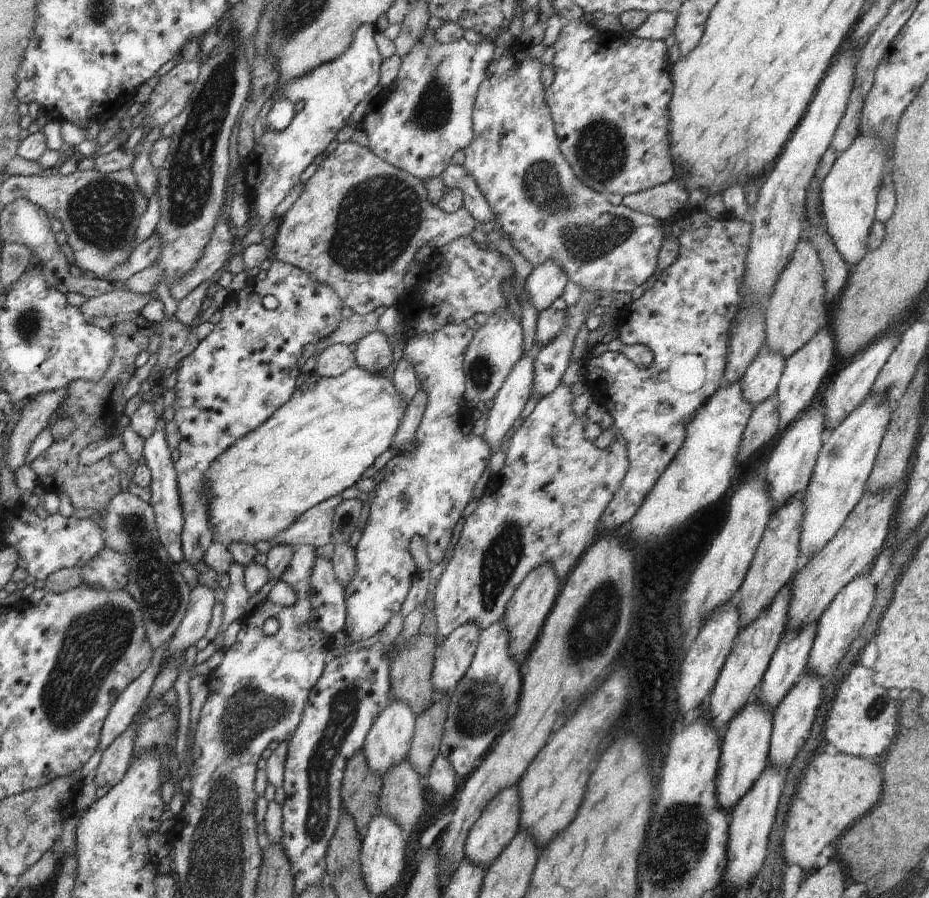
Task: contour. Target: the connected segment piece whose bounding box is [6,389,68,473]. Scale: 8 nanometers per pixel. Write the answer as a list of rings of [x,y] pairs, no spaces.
[[[57,389],[40,392],[32,402],[28,402],[16,417],[10,444],[8,445],[8,468],[16,472],[26,462],[26,454],[33,440],[48,427],[48,420],[56,412],[60,404],[66,400],[68,390]]]

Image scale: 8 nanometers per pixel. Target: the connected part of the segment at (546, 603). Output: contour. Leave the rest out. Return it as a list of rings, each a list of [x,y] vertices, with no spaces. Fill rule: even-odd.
[[[542,564],[536,570],[532,570],[524,582],[514,591],[512,598],[506,604],[506,612],[501,621],[506,624],[508,630],[508,642],[510,642],[510,656],[512,658],[521,658],[523,662],[529,652],[533,649],[538,635],[542,630],[542,625],[552,610],[554,602],[561,590],[560,582],[556,578],[556,572],[550,564]]]

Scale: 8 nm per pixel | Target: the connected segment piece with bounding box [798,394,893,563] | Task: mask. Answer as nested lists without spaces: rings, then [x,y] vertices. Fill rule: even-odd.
[[[870,394],[840,426],[836,426],[822,440],[816,466],[803,494],[804,520],[798,542],[801,562],[809,561],[836,536],[852,509],[862,500],[892,409],[886,398]]]

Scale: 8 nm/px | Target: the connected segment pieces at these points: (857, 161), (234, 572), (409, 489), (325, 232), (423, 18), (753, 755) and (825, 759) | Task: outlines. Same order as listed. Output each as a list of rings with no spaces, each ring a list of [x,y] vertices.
[[[858,135],[854,144],[839,155],[822,181],[820,199],[825,229],[847,264],[855,266],[868,252],[867,236],[875,221],[878,190],[882,186],[884,168],[889,163],[888,146],[884,140]]]
[[[234,561],[230,564],[228,574],[230,577],[230,586],[226,588],[226,598],[224,598],[224,610],[222,623],[218,630],[219,634],[223,634],[232,622],[243,618],[248,609],[248,600],[251,597],[244,584],[244,567]]]
[[[450,323],[434,334],[420,334],[410,338],[404,345],[404,360],[414,364],[414,374],[420,382],[420,388],[426,392],[426,410],[416,431],[416,448],[410,454],[396,455],[390,459],[384,469],[382,480],[377,484],[376,498],[367,508],[361,538],[355,548],[356,574],[350,588],[344,590],[351,609],[351,617],[345,622],[346,634],[351,642],[368,640],[378,634],[400,611],[412,582],[420,574],[410,552],[410,540],[422,536],[426,540],[426,550],[433,565],[442,562],[454,526],[461,516],[472,507],[474,487],[490,462],[491,452],[488,442],[472,432],[474,420],[472,407],[464,398],[465,376],[463,358],[468,344],[474,338],[474,331],[464,323]]]
[[[350,140],[339,143],[328,158],[317,162],[316,172],[304,184],[302,193],[289,211],[280,218],[273,247],[276,248],[275,258],[278,261],[297,266],[300,270],[305,270],[306,274],[310,274],[314,280],[318,280],[320,284],[328,284],[340,296],[340,300],[344,302],[344,306],[348,306],[356,314],[365,315],[370,314],[378,306],[389,307],[397,305],[398,298],[401,298],[406,288],[404,276],[406,276],[411,263],[415,262],[414,256],[416,256],[416,252],[422,246],[431,246],[433,249],[438,249],[438,246],[450,244],[450,242],[454,242],[460,236],[471,236],[474,228],[476,228],[476,222],[477,220],[463,206],[456,210],[456,212],[447,213],[437,205],[432,204],[428,198],[423,181],[418,180],[418,178],[408,174],[405,170],[399,169],[397,166],[392,166],[390,163],[384,162],[382,158],[376,156],[368,147],[363,147]]]
[[[412,2],[410,12],[404,18],[400,33],[394,40],[396,55],[403,57],[410,54],[410,50],[416,46],[416,41],[420,41],[424,36],[430,17],[424,2]]]
[[[752,697],[742,708],[742,712],[728,722],[726,734],[721,739],[720,764],[718,764],[716,790],[714,790],[720,808],[728,811],[735,807],[736,803],[754,786],[754,782],[762,776],[762,772],[767,767],[772,718],[773,712],[770,712],[766,706],[760,706]]]
[[[844,753],[818,754],[808,766],[804,778],[798,782],[792,807],[786,817],[786,830],[781,842],[785,862],[809,873],[815,868],[822,848],[833,845],[842,830],[880,800],[882,785],[881,768],[864,757]]]

